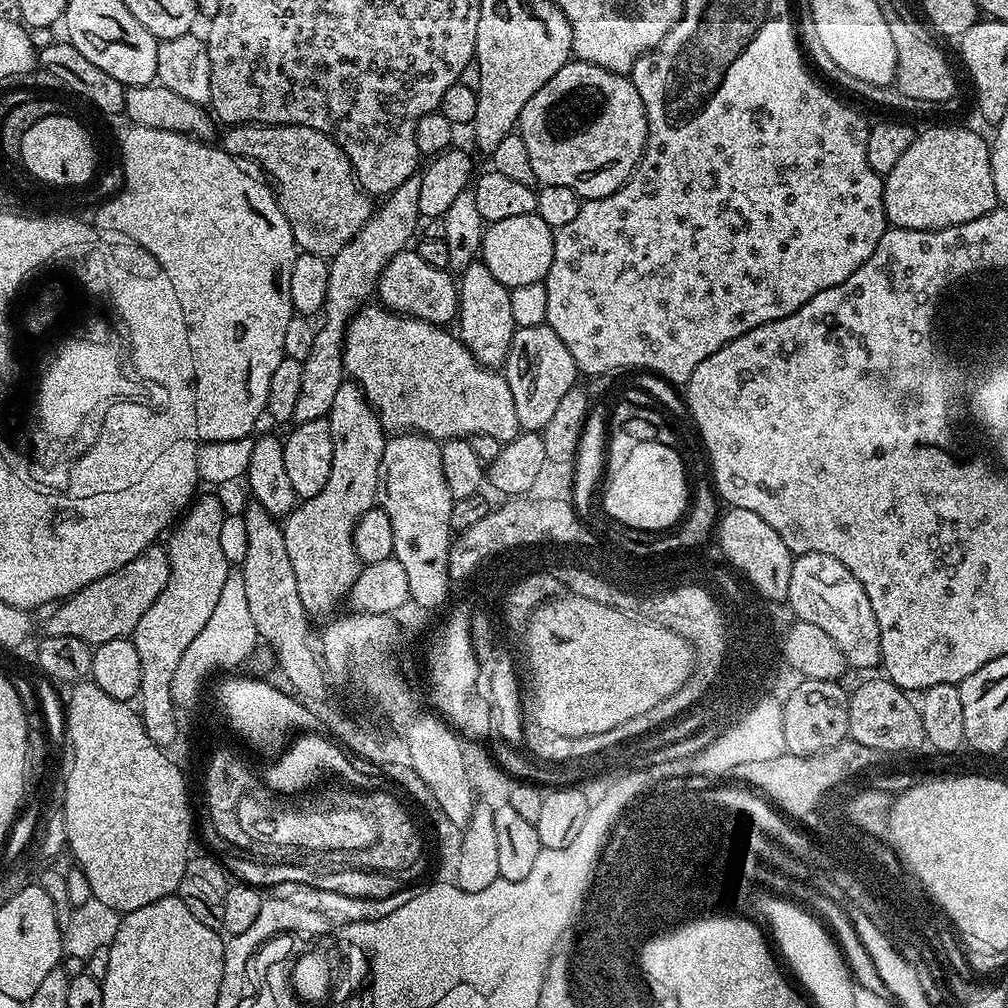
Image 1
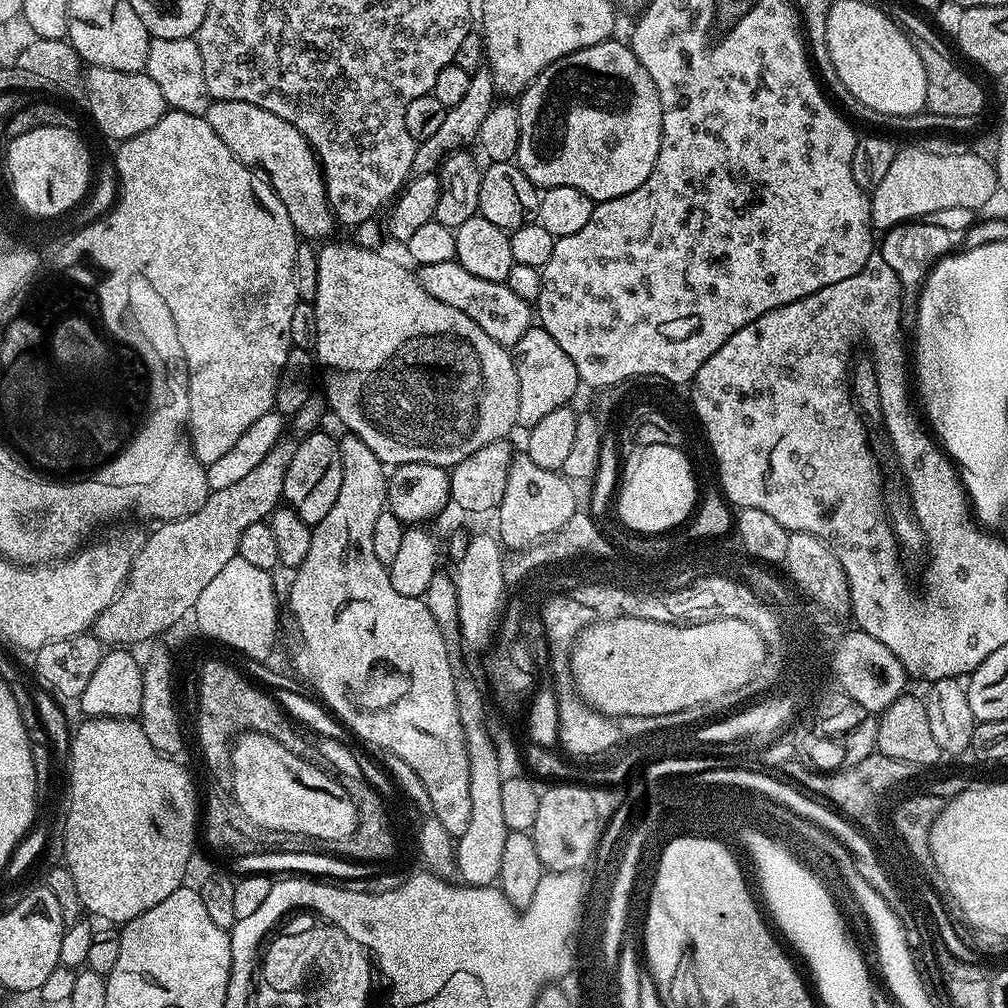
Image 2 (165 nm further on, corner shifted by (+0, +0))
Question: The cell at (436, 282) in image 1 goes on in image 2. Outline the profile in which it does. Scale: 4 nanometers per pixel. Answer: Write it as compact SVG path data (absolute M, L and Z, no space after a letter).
M457 260L450 262L437 262L434 266L419 266L418 275L422 290L430 294L433 298L438 298L438 302L446 302L446 306L454 306L454 310L462 310L466 318L478 322L494 342L511 350L526 334L526 330L533 327L534 308L523 296L519 296L506 282L498 280L487 280L478 278L478 274L470 274L466 266L462 266Z

